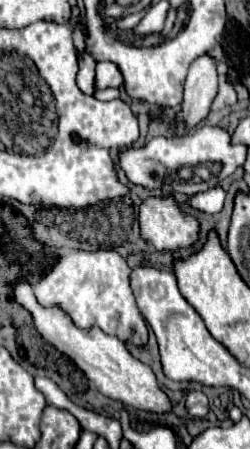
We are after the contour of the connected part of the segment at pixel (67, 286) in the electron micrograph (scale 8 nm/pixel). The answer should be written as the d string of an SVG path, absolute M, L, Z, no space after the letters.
M75 250L57 258L55 266L35 284L35 296L43 306L61 306L79 328L99 326L137 346L147 344L147 326L129 286L131 268L113 250Z

